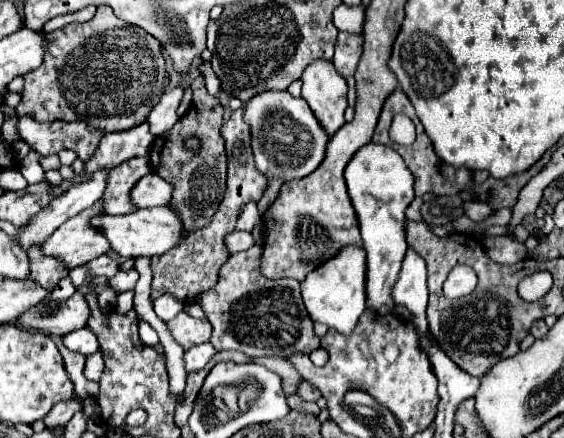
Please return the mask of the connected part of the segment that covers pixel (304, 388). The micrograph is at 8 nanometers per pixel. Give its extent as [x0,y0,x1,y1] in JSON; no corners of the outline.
[298,381,320,401]

